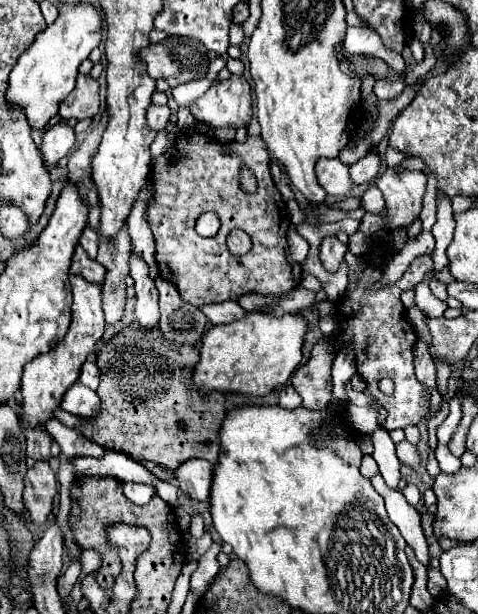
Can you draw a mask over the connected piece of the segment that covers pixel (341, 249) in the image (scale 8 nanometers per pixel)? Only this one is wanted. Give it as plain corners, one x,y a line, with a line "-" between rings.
335,235
325,237
323,243
321,243
321,253
319,253
323,267
327,271
337,271
343,257
345,257
345,251
347,251
347,245
343,245

